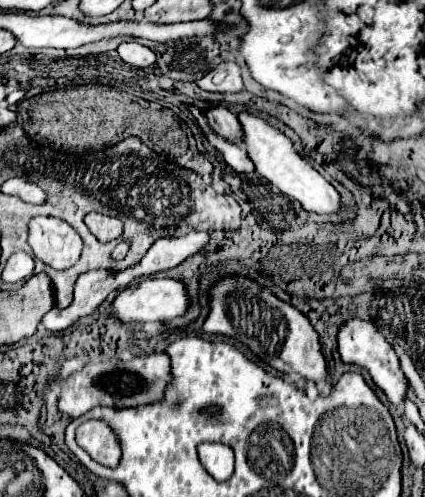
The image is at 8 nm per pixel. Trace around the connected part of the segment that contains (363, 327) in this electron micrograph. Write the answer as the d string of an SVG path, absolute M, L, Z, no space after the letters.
M348 318L346 322L342 322L338 326L336 340L338 340L338 352L340 352L342 362L346 362L346 364L358 364L358 366L366 368L370 372L372 380L376 382L376 386L386 392L388 400L394 402L396 406L400 406L402 400L404 400L406 388L408 388L408 380L406 380L406 376L402 374L402 370L398 366L396 352L392 350L392 346L388 344L388 340L378 332L376 324L372 320Z

